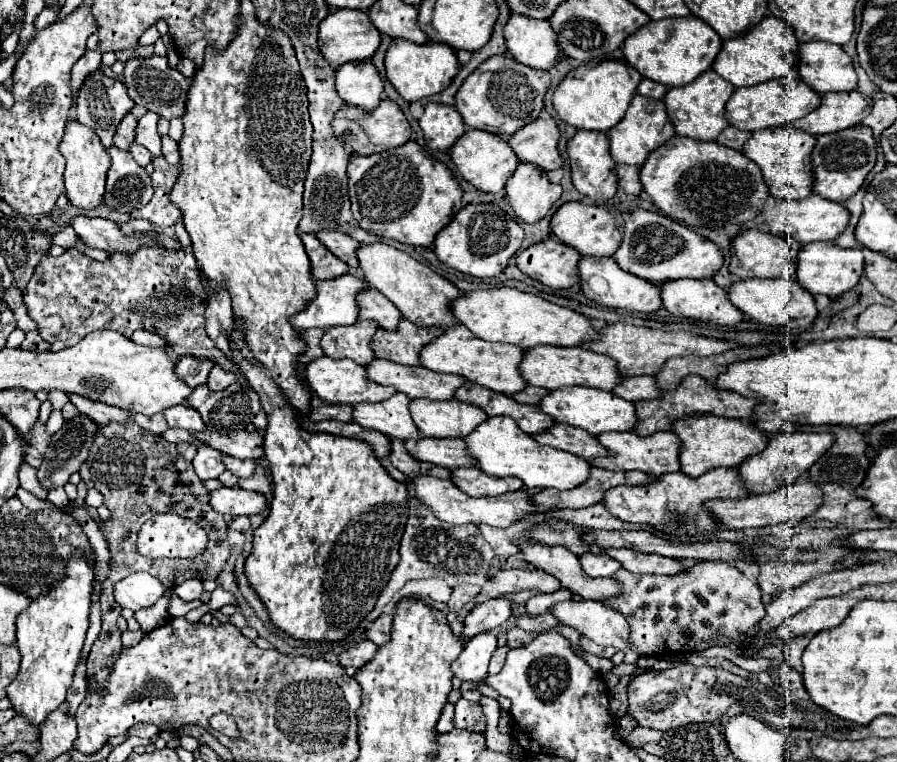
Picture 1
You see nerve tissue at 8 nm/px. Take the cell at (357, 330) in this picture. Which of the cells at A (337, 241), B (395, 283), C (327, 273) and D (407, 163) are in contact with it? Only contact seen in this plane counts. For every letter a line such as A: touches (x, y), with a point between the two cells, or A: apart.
A: apart
B: apart
C: apart
D: apart

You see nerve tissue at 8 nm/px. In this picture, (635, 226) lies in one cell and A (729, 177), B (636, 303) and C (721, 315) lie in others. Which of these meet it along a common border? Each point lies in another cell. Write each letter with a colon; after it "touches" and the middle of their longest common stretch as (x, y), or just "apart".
A: touches (677, 220)
B: touches (633, 273)
C: touches (686, 277)

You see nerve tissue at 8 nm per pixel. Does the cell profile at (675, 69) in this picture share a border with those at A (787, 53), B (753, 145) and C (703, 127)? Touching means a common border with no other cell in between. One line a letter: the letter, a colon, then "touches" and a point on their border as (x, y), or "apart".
A: touches (718, 53)
B: apart
C: touches (691, 81)

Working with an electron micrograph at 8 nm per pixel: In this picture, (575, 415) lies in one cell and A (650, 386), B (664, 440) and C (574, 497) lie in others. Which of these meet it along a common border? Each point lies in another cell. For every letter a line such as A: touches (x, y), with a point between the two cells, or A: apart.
A: touches (621, 397)
B: touches (613, 431)
C: apart

